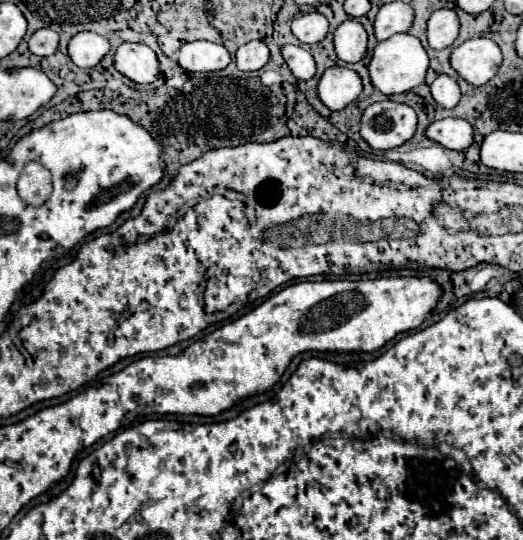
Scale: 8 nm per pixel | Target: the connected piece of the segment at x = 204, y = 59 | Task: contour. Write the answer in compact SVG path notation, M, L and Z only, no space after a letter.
M205 40L185 42L175 52L175 60L187 72L213 72L213 70L223 70L231 62L229 52L225 50L223 44L205 42Z

